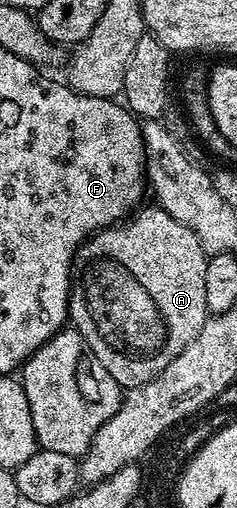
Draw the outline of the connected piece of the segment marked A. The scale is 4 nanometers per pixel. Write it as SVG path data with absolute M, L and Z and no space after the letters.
M145 205L127 220L97 230L72 257L72 290L68 294L71 325L121 388L141 386L146 380L154 380L154 376L158 376L158 372L162 372L162 368L166 368L166 364L202 332L202 324L210 316L206 308L209 255L204 253L198 236L194 236L186 224L178 224L178 220L161 210L159 205L151 205Z

